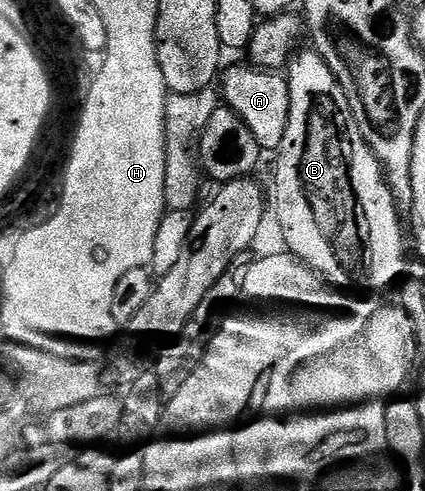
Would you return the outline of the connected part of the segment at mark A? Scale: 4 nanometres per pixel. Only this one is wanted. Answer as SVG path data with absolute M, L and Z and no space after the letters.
M253 64L245 65L246 66L234 66L227 74L225 71L225 73L221 75L221 97L224 99L225 105L229 107L229 109L234 110L236 116L240 116L240 120L244 120L244 124L248 124L252 136L256 136L256 140L263 151L276 152L280 148L280 144L284 140L284 132L288 128L288 112L290 111L288 84L281 73L272 70L264 70Z

